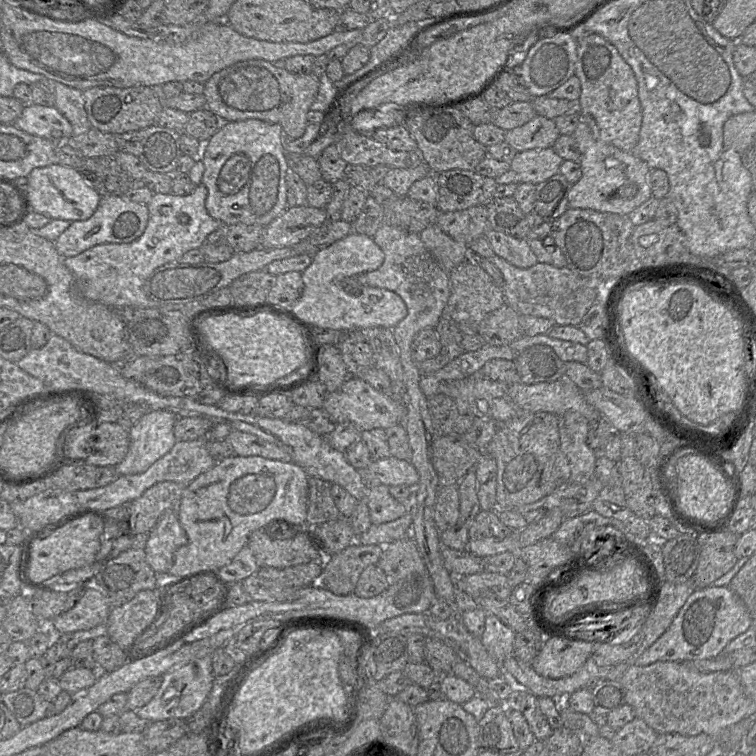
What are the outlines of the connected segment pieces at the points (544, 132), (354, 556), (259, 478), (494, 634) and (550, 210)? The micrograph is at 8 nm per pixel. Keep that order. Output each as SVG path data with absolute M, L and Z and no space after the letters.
M535 115L522 126L506 132L505 142L517 152L553 147L560 133L553 119Z
M352 543L343 550L325 556L317 581L321 587L336 595L353 593L360 573L369 565L377 564L383 545Z
M260 456L223 458L185 485L177 507L187 543L179 547L168 577L220 569L248 543L250 534L272 521L306 527L308 475L294 462Z
M486 613L485 629L480 640L487 652L501 666L512 656L515 632L494 614Z
M560 173L535 185L534 210L545 220L555 220L568 208L572 184Z

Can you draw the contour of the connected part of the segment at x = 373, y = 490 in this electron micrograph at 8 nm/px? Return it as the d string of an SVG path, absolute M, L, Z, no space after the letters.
M369 486L366 500L372 524L390 522L405 514L405 505L390 494L389 486Z

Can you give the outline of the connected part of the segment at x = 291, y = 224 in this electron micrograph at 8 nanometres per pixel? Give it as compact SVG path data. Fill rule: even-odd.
M309 205L287 207L281 215L263 228L260 247L295 246L316 234L327 222L325 209Z

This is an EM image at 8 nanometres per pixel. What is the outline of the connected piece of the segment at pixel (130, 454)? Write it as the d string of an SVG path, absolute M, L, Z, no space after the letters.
M163 409L147 410L140 420L129 430L129 447L124 459L115 466L118 475L139 474L164 456L176 443L174 425L178 417Z

